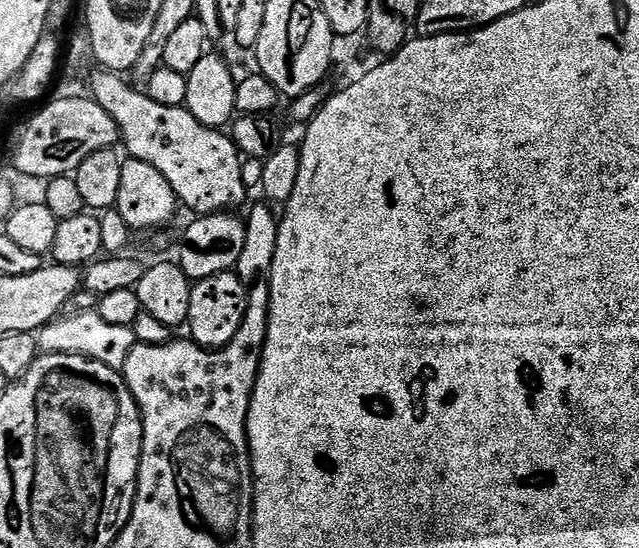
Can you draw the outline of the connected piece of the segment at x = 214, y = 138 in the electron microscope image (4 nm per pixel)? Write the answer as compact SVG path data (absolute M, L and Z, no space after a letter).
M96 70L90 77L92 77L91 99L100 103L102 110L106 110L106 114L110 114L114 122L118 122L123 147L128 147L127 155L133 160L150 162L150 166L154 166L154 170L158 170L162 178L170 182L177 201L183 207L185 204L196 216L212 216L215 212L236 210L236 207L243 202L246 189L242 182L242 157L231 135L225 134L219 128L202 126L202 122L198 122L198 118L190 115L185 107L161 106L148 97L147 91L140 89L139 92L138 89L131 88L124 81L123 75L107 70Z

